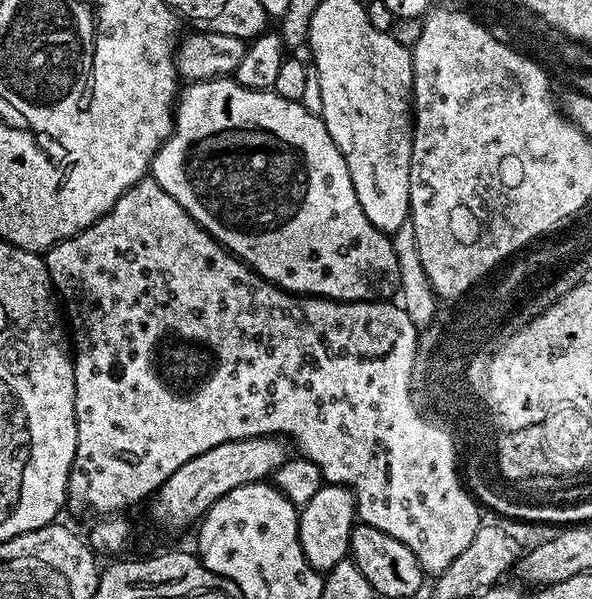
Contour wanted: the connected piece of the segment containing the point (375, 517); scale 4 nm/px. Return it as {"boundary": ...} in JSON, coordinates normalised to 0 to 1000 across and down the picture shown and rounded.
{"boundary":[[[247,297],[228,311],[221,311],[221,317],[215,317],[201,331],[201,337],[194,337],[194,344],[188,344],[188,351],[176,361],[172,367],[164,367],[147,384],[140,384],[133,392],[113,397],[106,404],[100,404],[93,412],[84,414],[74,422],[76,442],[83,452],[83,462],[90,466],[90,479],[100,496],[101,506],[106,509],[108,526],[113,529],[115,546],[120,549],[120,568],[127,576],[127,593],[123,598],[123,616],[127,618],[127,711],[130,713],[130,743],[127,745],[127,765],[123,776],[117,786],[117,825],[113,830],[115,846],[125,848],[130,855],[144,855],[152,848],[157,855],[171,855],[164,858],[204,858],[223,841],[231,841],[236,835],[250,836],[253,830],[264,823],[275,805],[282,805],[282,798],[289,798],[289,791],[296,791],[296,785],[302,785],[302,778],[309,778],[309,771],[323,771],[323,765],[336,765],[336,758],[350,758],[350,751],[356,751],[363,745],[377,745],[377,738],[397,738],[399,735],[416,735],[417,731],[438,731],[439,728],[473,728],[483,736],[492,738],[497,750],[502,748],[510,763],[532,771],[532,778],[539,778],[544,803],[551,808],[579,808],[584,815],[596,816],[596,830],[603,840],[603,868],[620,878],[633,878],[633,885],[647,885],[647,891],[660,891],[660,898],[674,898],[674,905],[681,905],[681,912],[688,912],[688,918],[694,918],[694,925],[701,925],[703,935],[708,938],[713,953],[728,962],[740,962],[762,938],[769,938],[769,932],[775,925],[782,925],[782,918],[789,918],[789,912],[796,912],[796,898],[802,898],[806,886],[813,883],[816,863],[813,863],[814,850],[809,846],[806,835],[794,826],[792,816],[782,806],[780,790],[775,786],[775,748],[774,743],[760,735],[758,728],[752,728],[752,721],[745,716],[743,706],[723,701],[715,689],[704,683],[704,674],[698,669],[698,641],[701,648],[701,629],[698,626],[698,613],[701,611],[701,598],[704,596],[704,564],[708,551],[694,538],[694,531],[688,531],[688,524],[677,514],[676,506],[649,501],[549,501],[542,494],[512,494],[493,487],[481,487],[470,481],[466,474],[448,467],[436,454],[427,452],[419,441],[412,441],[405,431],[383,419],[380,412],[363,399],[363,396],[343,384],[329,371],[329,364],[323,364],[323,357],[316,357],[316,351],[309,351],[309,344],[302,344],[302,337],[296,337],[296,331],[289,331],[289,324],[282,324],[282,317],[275,317],[275,311],[269,311],[269,304],[257,297]]]}

